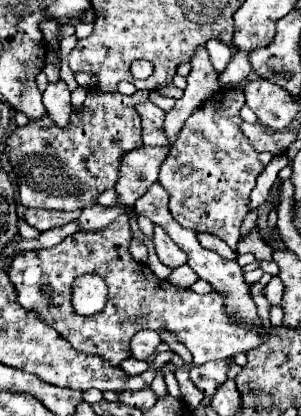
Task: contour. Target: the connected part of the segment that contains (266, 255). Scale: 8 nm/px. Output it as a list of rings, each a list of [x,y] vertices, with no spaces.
[[[254,226],[248,234],[244,234],[238,242],[238,248],[236,248],[238,254],[254,254],[256,260],[272,260],[272,248],[266,244],[266,238],[264,238],[264,232],[260,226]]]

